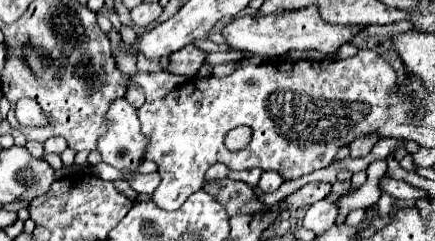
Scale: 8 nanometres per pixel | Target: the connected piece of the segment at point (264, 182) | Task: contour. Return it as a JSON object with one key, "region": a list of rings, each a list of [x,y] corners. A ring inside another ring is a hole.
{"region":[[[266,171],[266,173],[262,173],[257,187],[265,193],[272,193],[276,191],[282,183],[284,183],[284,179],[282,179],[278,173]]]}

